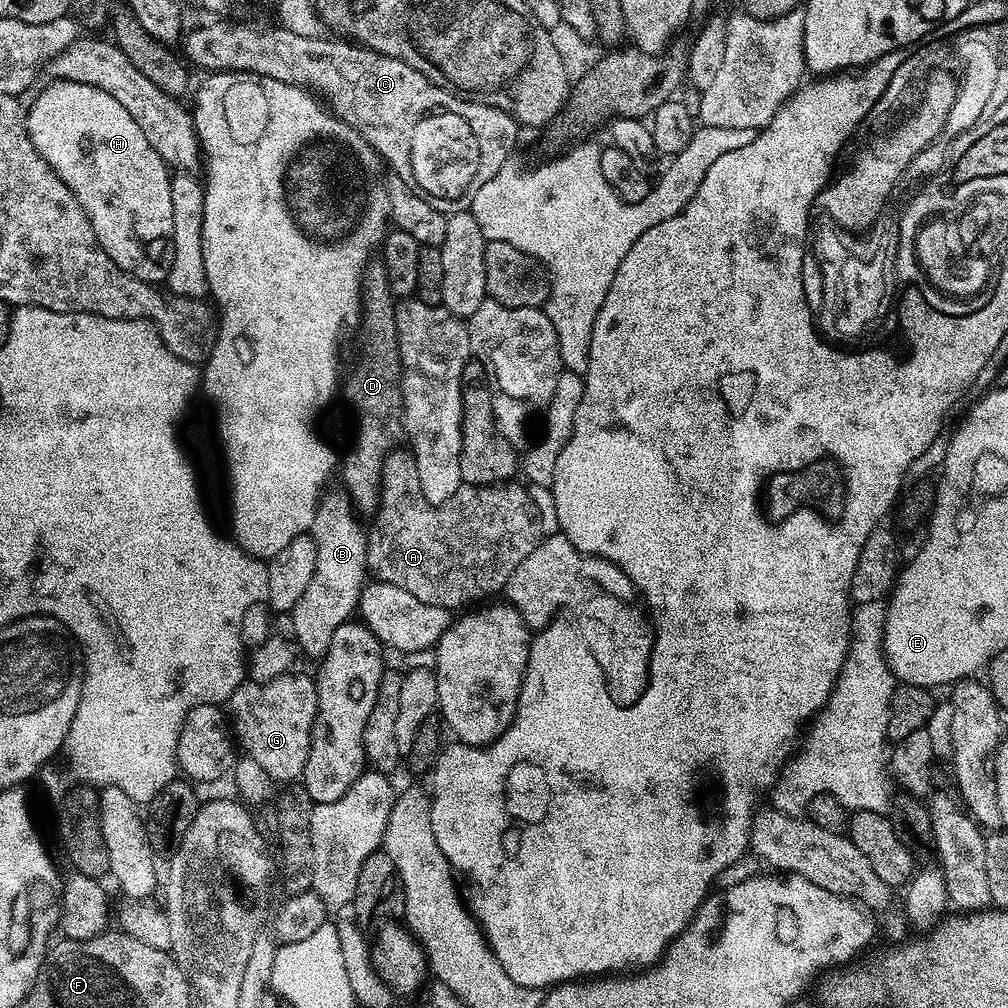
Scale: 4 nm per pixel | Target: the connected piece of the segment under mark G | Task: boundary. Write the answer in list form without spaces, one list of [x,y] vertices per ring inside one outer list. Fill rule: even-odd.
[[[295,671],[287,672],[265,684],[245,682],[226,702],[230,727],[243,755],[256,762],[273,782],[299,781],[306,770],[306,760],[310,758],[318,690],[311,675],[296,675]]]

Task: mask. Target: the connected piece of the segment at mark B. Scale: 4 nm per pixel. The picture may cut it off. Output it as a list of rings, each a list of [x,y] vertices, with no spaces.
[[[325,491],[321,495],[320,505],[314,514],[314,522],[312,523],[310,539],[318,550],[312,585],[306,590],[306,594],[302,594],[302,598],[298,598],[298,602],[292,607],[290,613],[293,632],[291,635],[294,637],[299,651],[303,655],[305,652],[306,655],[316,656],[316,658],[323,658],[326,654],[330,646],[330,638],[334,638],[334,630],[338,630],[338,626],[347,624],[353,619],[360,602],[360,591],[364,589],[365,583],[370,576],[368,567],[368,536],[365,529],[364,532],[360,529],[361,517],[356,509],[353,508],[352,499],[348,497],[346,491],[332,491]]]

